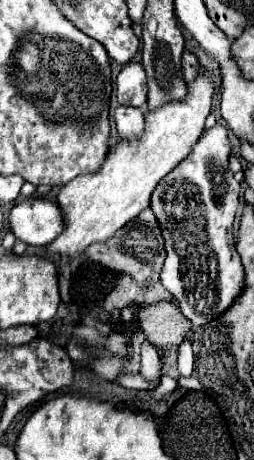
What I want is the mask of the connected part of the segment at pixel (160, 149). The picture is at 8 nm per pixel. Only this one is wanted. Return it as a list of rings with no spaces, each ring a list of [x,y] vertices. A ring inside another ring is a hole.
[[[204,71],[188,83],[188,97],[184,101],[146,113],[144,135],[136,141],[120,141],[108,151],[104,167],[90,175],[80,175],[58,191],[58,207],[64,217],[64,231],[46,245],[46,257],[80,257],[88,245],[104,243],[128,221],[150,207],[150,197],[156,185],[176,169],[192,151],[204,131],[206,117],[212,109],[214,83]]]

